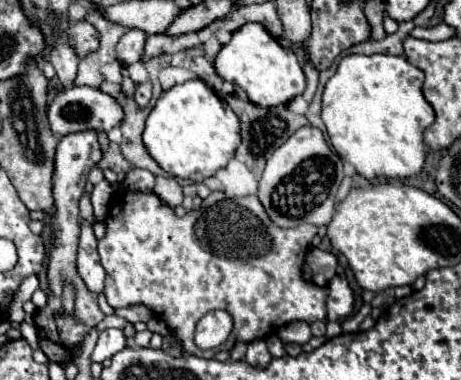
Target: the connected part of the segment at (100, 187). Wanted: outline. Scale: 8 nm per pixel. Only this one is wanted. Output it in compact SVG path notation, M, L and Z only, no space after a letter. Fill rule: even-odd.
M101 179L95 189L91 191L91 203L93 203L93 211L97 221L103 221L107 217L107 209L109 209L109 199L113 195L113 189L109 185L107 179Z

